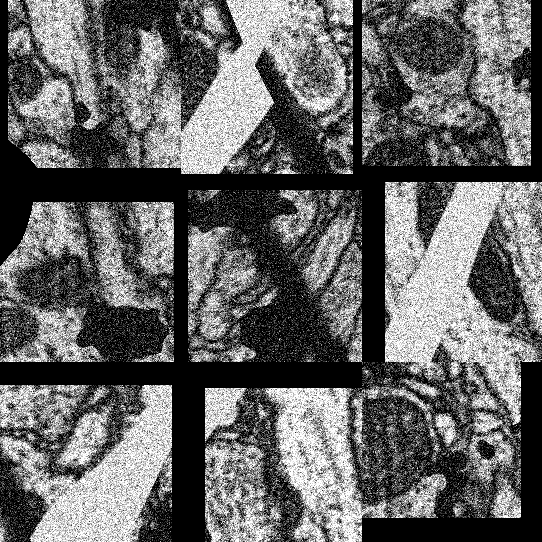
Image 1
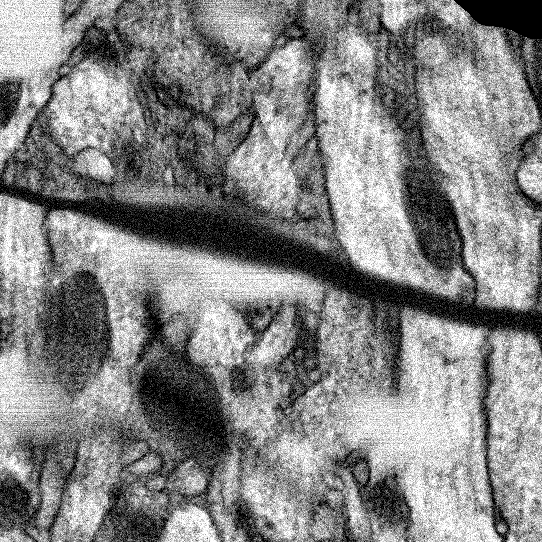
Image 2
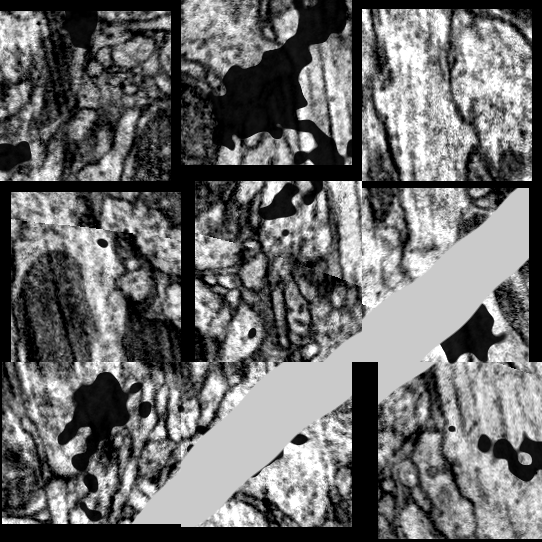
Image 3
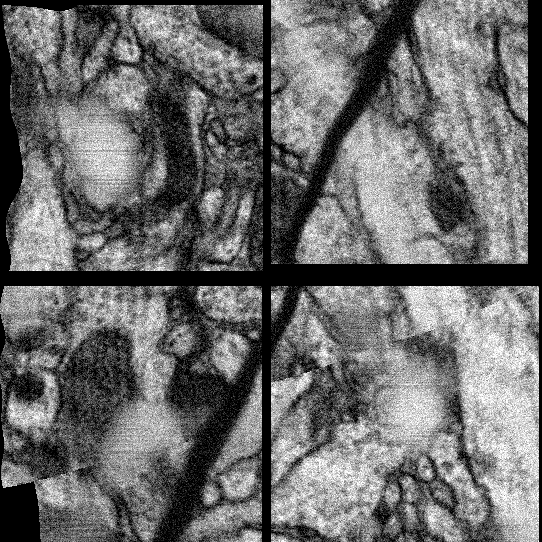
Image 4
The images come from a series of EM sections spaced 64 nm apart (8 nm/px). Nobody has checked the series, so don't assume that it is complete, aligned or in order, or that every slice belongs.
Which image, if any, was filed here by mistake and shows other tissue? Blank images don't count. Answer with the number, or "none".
none

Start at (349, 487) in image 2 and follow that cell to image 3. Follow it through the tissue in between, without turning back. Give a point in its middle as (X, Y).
(416, 523)

